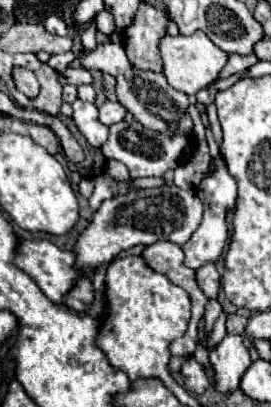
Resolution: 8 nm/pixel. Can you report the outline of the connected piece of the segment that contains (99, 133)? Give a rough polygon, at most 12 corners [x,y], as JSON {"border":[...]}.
{"border":[[76,99],[72,119],[92,147],[102,147],[108,127],[96,105]]}

